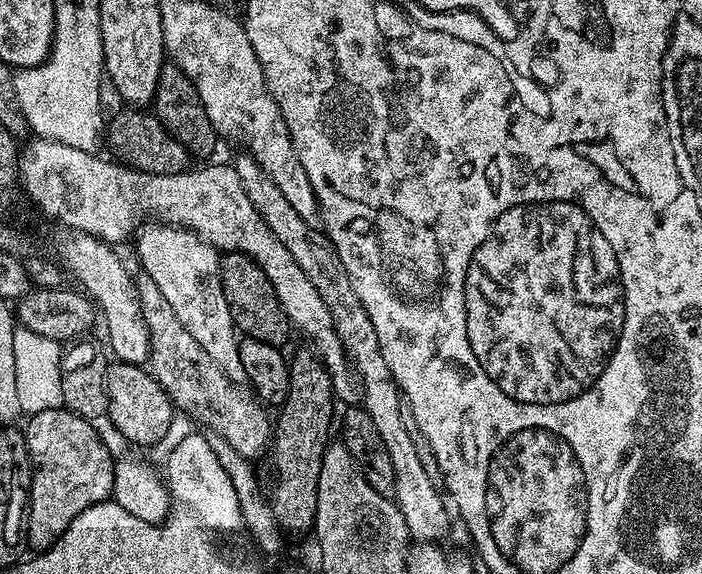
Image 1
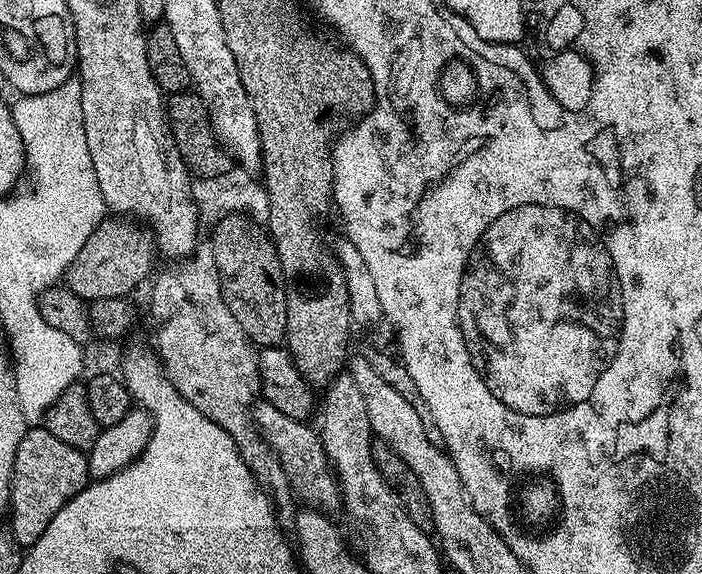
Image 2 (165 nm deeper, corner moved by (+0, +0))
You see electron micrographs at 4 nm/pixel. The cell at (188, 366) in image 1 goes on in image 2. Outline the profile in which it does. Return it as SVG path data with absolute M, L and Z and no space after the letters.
M267 402L255 405L254 419L266 443L274 450L274 454L278 454L278 462L282 462L282 470L286 470L286 478L293 493L301 501L304 499L304 502L325 514L339 513L342 508L340 481L336 478L332 463L328 461L319 431L313 425L311 428L311 423L286 418L282 410Z

